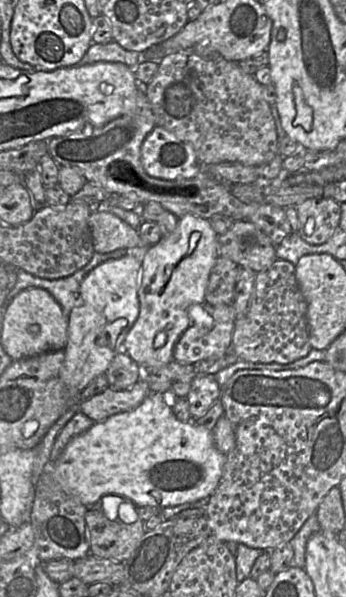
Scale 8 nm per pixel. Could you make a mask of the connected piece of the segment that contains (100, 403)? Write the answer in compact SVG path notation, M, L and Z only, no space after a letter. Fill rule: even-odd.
M141 378L129 389L113 390L107 387L103 392L81 400L78 411L100 422L114 414L136 408L150 393L148 383Z

